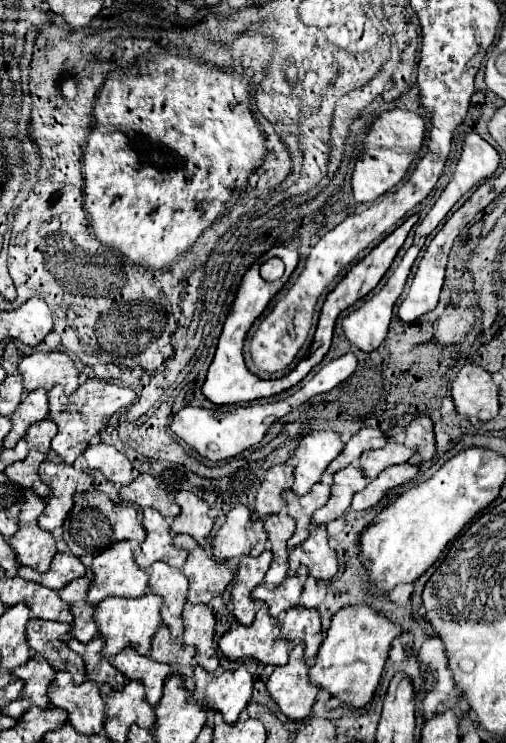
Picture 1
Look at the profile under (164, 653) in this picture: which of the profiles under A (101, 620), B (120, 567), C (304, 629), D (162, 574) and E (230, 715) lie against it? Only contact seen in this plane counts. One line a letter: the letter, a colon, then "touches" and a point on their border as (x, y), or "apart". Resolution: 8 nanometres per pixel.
A: touches (152, 639)
B: apart
C: apart
D: touches (169, 633)
E: touches (193, 679)

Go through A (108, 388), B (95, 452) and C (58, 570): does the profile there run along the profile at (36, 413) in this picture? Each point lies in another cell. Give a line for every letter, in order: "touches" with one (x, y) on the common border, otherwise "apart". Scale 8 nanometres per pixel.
A: touches (47, 403)
B: apart
C: apart

